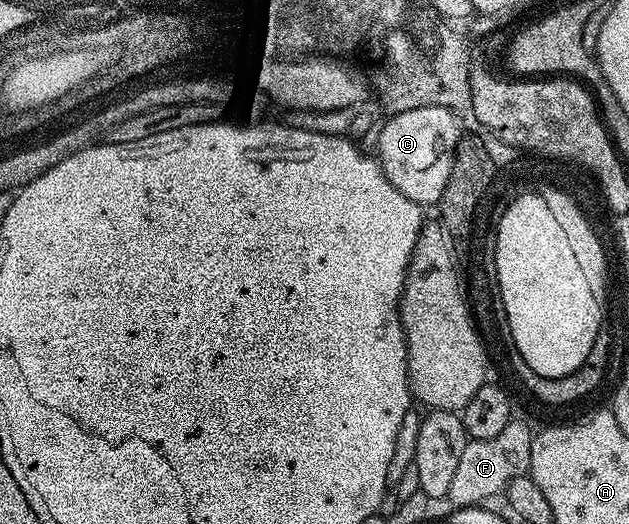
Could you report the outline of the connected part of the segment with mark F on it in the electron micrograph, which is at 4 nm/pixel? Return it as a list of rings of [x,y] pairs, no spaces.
[[[511,420],[504,432],[492,436],[492,440],[467,441],[464,452],[460,452],[456,472],[452,475],[449,501],[454,501],[460,508],[467,508],[489,503],[489,498],[497,494],[499,497],[512,480],[523,477],[529,471],[533,443],[532,430],[518,420]]]

